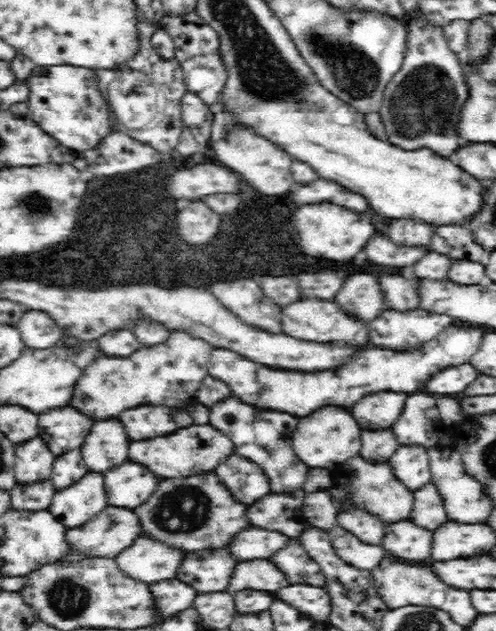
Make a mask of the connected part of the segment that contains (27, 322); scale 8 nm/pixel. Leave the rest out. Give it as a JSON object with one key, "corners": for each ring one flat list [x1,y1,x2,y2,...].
{"corners":[[30,310,16,325,25,346,46,349,54,346,62,338,62,329,46,312]]}

